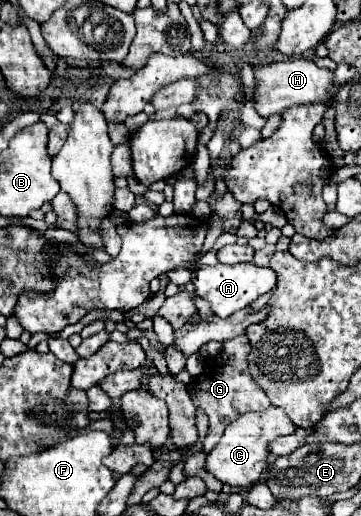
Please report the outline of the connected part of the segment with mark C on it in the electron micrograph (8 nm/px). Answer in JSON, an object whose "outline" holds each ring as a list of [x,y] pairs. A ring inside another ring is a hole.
{"outline":[[[268,407],[258,413],[244,413],[236,421],[232,421],[220,443],[208,453],[204,469],[216,475],[218,481],[230,485],[230,487],[244,487],[248,489],[252,483],[260,479],[260,475],[266,471],[266,455],[268,455],[268,443],[274,441],[280,435],[290,435],[294,433],[296,427],[290,421],[290,417],[280,409],[280,407]]]}

